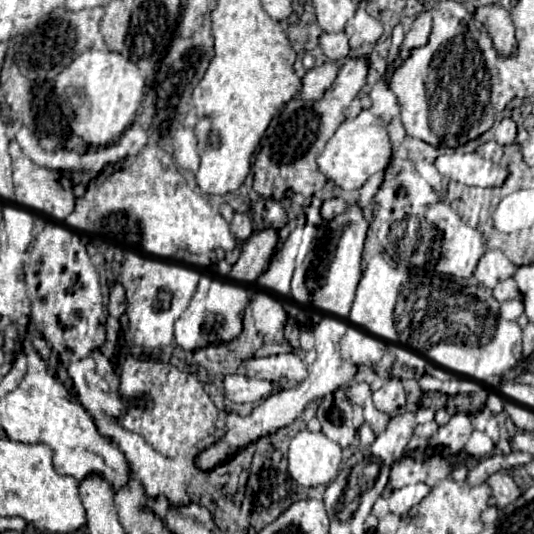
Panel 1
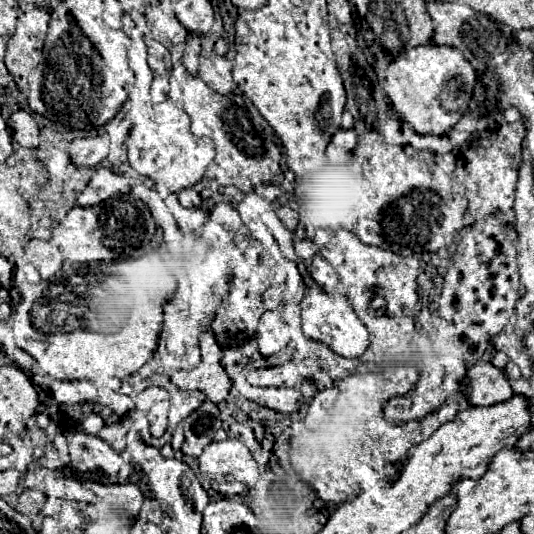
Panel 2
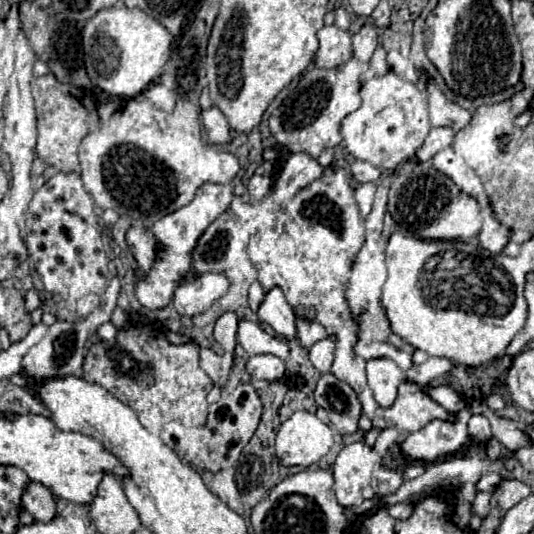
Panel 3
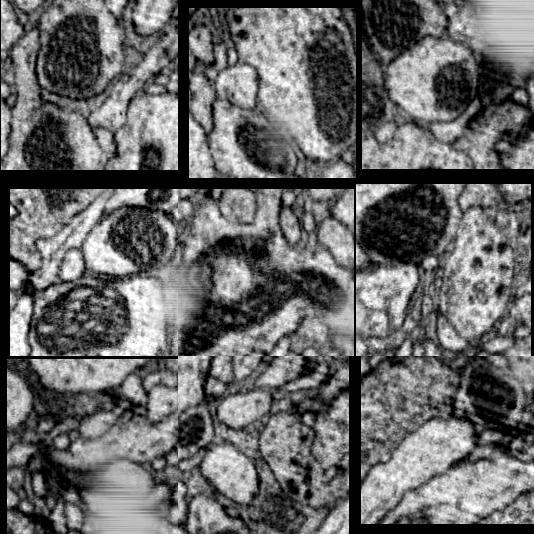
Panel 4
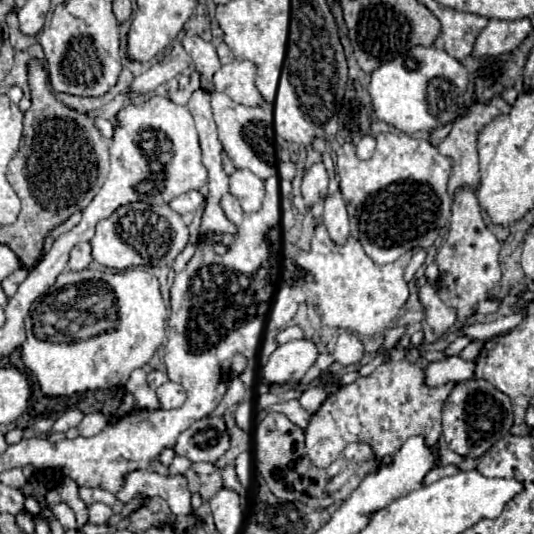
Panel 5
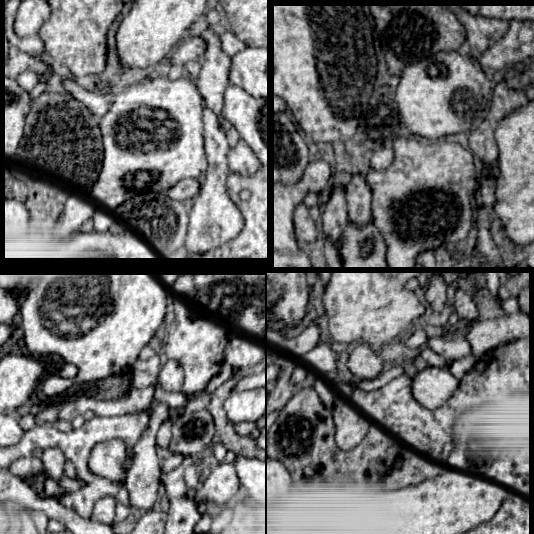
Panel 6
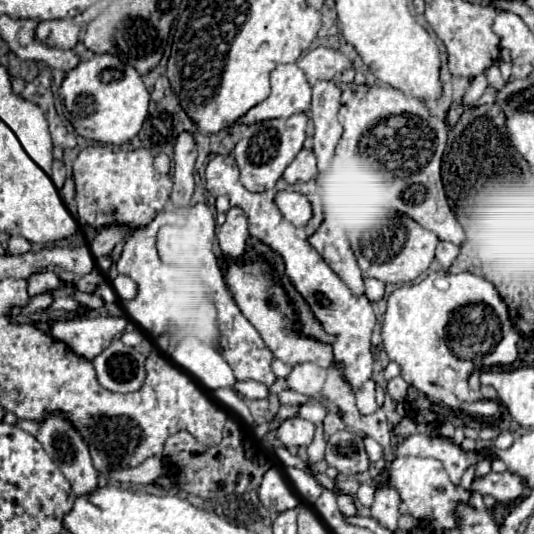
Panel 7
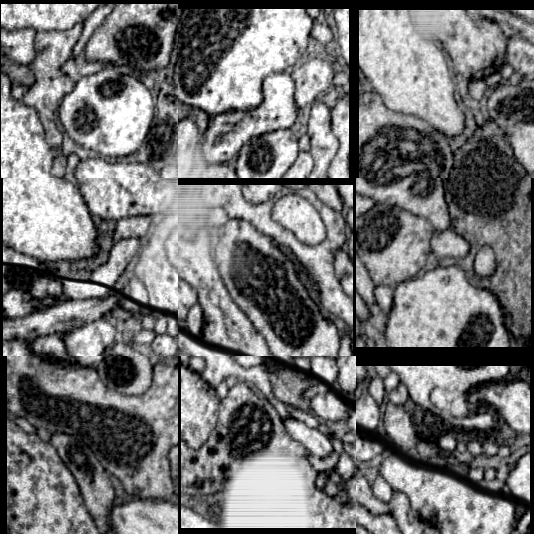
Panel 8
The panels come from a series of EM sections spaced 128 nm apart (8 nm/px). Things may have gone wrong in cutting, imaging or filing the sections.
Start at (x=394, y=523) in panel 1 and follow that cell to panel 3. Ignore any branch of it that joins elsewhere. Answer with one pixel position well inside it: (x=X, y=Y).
(x=401, y=512)

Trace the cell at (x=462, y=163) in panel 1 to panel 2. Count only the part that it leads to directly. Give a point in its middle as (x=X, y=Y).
(x=84, y=151)

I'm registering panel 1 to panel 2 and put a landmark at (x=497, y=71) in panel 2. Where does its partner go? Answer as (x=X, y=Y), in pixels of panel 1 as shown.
(x=33, y=78)

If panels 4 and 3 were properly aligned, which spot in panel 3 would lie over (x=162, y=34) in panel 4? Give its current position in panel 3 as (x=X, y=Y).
(x=393, y=16)

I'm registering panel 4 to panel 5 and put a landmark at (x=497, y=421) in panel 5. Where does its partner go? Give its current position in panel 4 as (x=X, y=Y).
(x=508, y=411)

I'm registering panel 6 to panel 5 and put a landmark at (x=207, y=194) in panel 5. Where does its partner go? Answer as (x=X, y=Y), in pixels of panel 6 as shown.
(x=208, y=180)

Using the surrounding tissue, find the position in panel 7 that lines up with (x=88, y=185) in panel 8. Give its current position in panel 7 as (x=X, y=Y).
(x=84, y=180)

